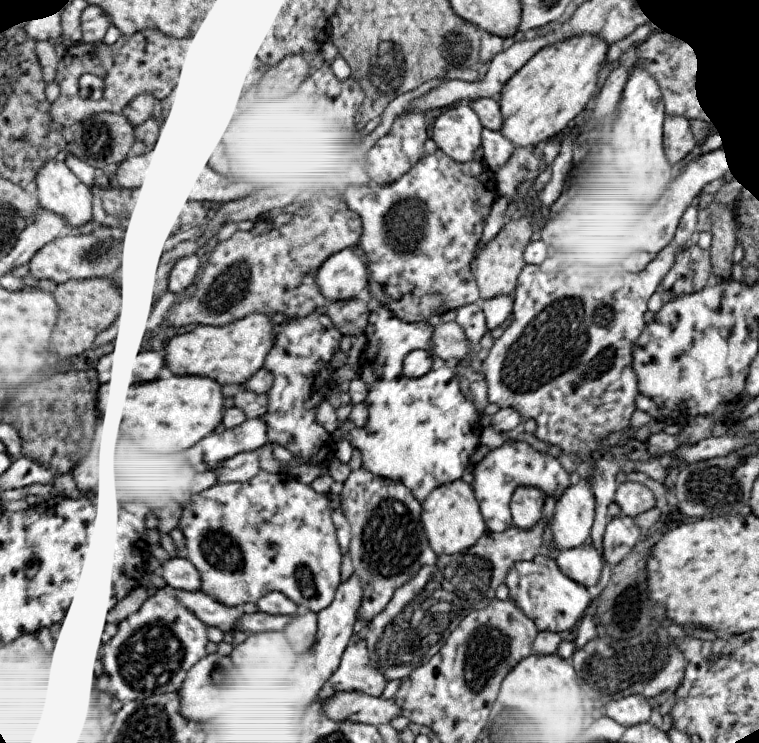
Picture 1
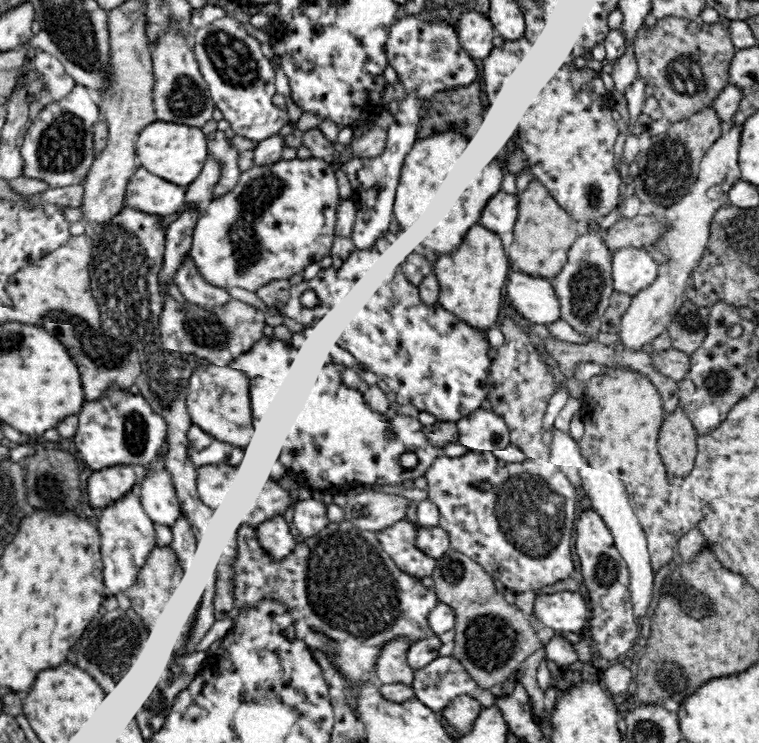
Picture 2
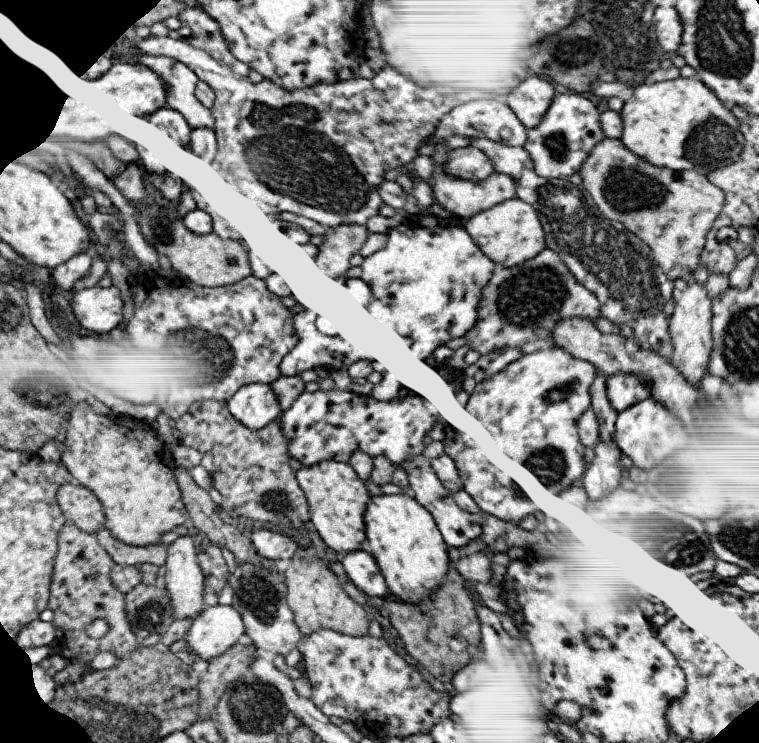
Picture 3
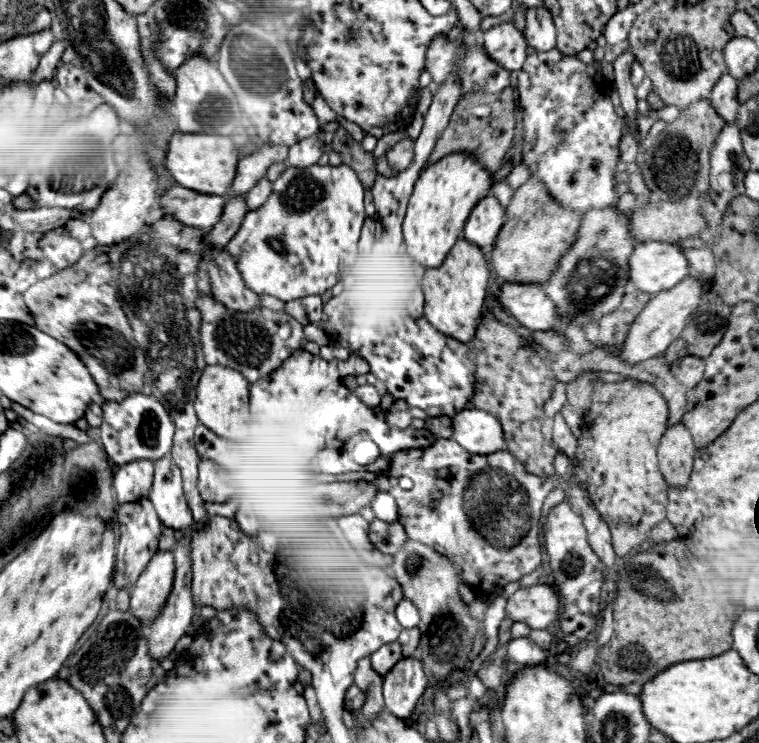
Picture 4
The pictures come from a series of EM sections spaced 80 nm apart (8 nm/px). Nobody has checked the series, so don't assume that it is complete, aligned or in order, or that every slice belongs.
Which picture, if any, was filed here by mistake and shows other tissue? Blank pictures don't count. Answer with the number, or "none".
none

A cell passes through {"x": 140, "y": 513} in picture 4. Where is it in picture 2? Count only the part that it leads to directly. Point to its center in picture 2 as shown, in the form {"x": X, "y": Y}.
{"x": 126, "y": 533}

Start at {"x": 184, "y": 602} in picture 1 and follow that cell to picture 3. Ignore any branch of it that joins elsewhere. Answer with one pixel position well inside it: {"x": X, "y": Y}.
{"x": 603, "y": 477}

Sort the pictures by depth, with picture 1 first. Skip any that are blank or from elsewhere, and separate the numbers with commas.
1, 3, 4, 2

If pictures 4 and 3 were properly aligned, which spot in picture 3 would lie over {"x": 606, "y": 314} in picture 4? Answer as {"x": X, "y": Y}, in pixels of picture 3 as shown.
{"x": 228, "y": 568}

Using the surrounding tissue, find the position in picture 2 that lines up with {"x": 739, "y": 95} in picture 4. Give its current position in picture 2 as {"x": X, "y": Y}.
{"x": 742, "y": 110}

